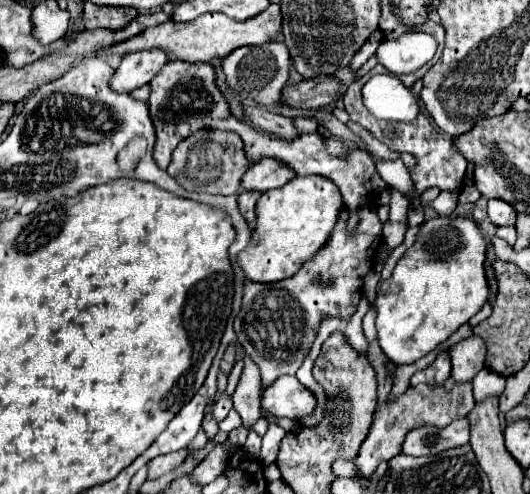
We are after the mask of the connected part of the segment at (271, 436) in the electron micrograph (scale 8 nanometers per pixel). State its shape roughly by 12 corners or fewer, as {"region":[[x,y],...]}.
{"region":[[264,415],[270,427],[262,441],[262,463],[276,461],[286,431]]}

